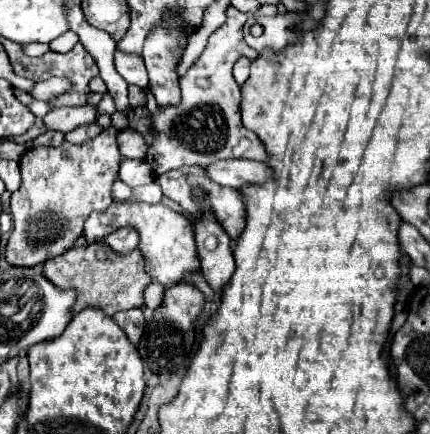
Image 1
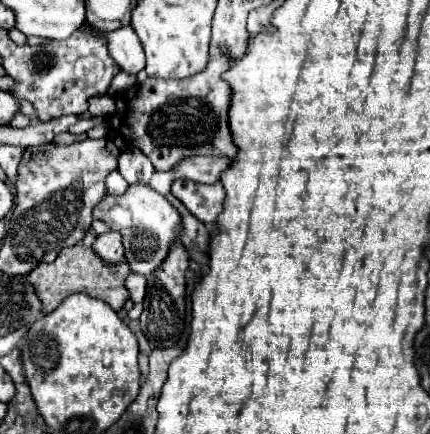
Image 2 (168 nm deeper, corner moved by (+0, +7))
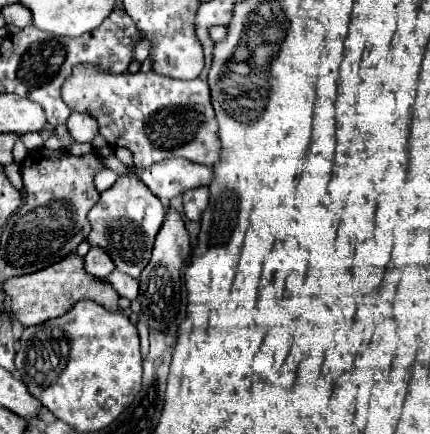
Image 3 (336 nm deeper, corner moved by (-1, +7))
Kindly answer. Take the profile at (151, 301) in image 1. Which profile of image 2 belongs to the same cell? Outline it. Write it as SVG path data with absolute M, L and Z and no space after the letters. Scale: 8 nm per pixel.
M130 274L130 276L126 278L124 286L126 286L126 290L130 292L130 300L132 300L134 304L138 304L138 302L144 300L144 294L146 294L146 278L144 278L144 276L140 276L140 274Z

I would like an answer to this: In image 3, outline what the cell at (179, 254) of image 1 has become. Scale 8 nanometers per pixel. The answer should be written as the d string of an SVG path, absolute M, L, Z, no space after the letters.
M121 176L109 190L101 192L99 202L89 210L89 222L91 234L87 240L91 246L101 246L109 252L117 270L139 278L141 270L149 264L155 236L165 222L165 206L139 178Z

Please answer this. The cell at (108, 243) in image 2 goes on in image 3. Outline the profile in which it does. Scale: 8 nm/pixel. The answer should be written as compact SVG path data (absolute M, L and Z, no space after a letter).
M95 246L85 256L85 270L95 278L105 280L115 270L115 264L107 252L101 252L101 248Z

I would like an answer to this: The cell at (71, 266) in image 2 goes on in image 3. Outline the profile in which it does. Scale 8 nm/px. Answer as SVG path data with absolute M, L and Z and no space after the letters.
M67 254L57 264L51 264L49 268L37 270L33 274L25 274L21 278L9 278L3 282L3 290L11 296L11 312L15 320L19 320L23 326L35 326L39 322L51 320L61 316L69 310L69 306L75 300L93 300L101 304L109 312L119 310L119 294L113 290L113 286L105 280L97 280L85 272L85 260L79 254Z

